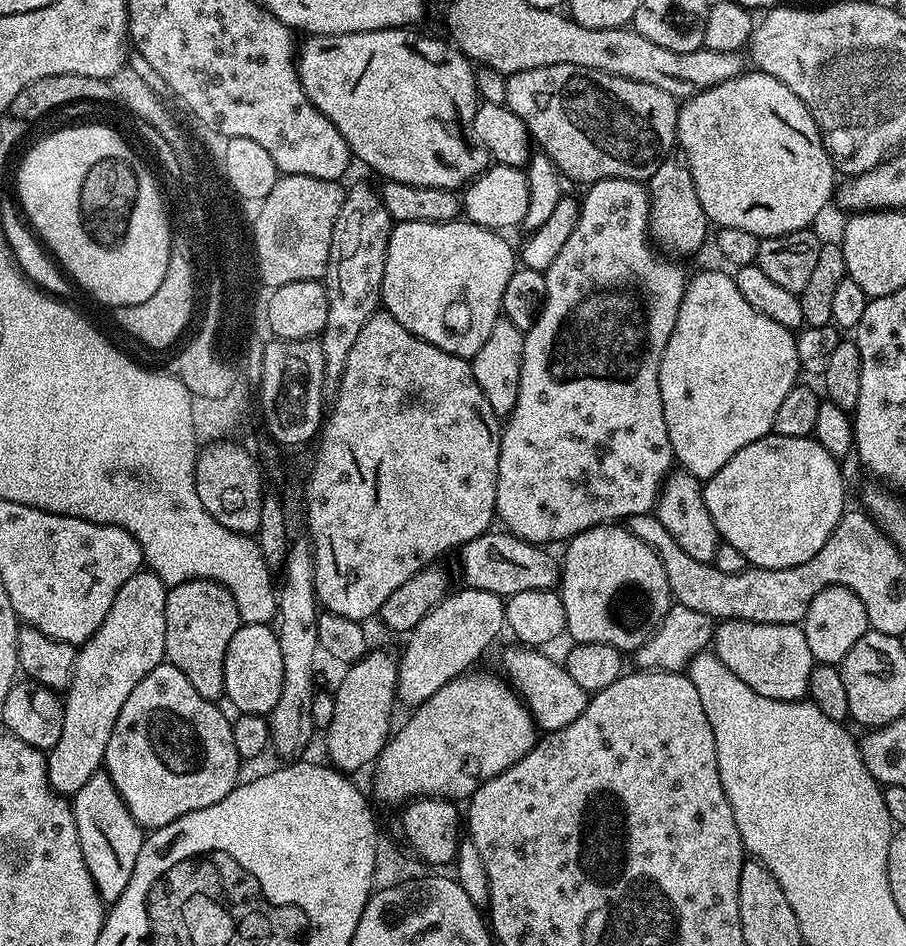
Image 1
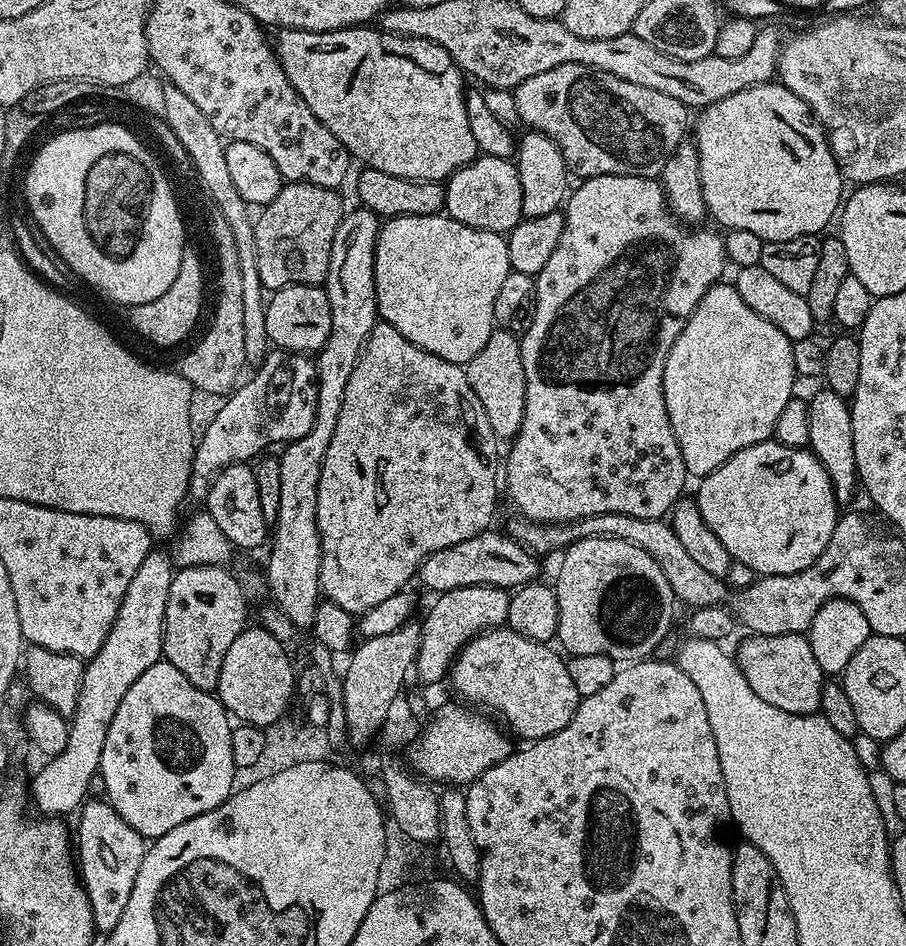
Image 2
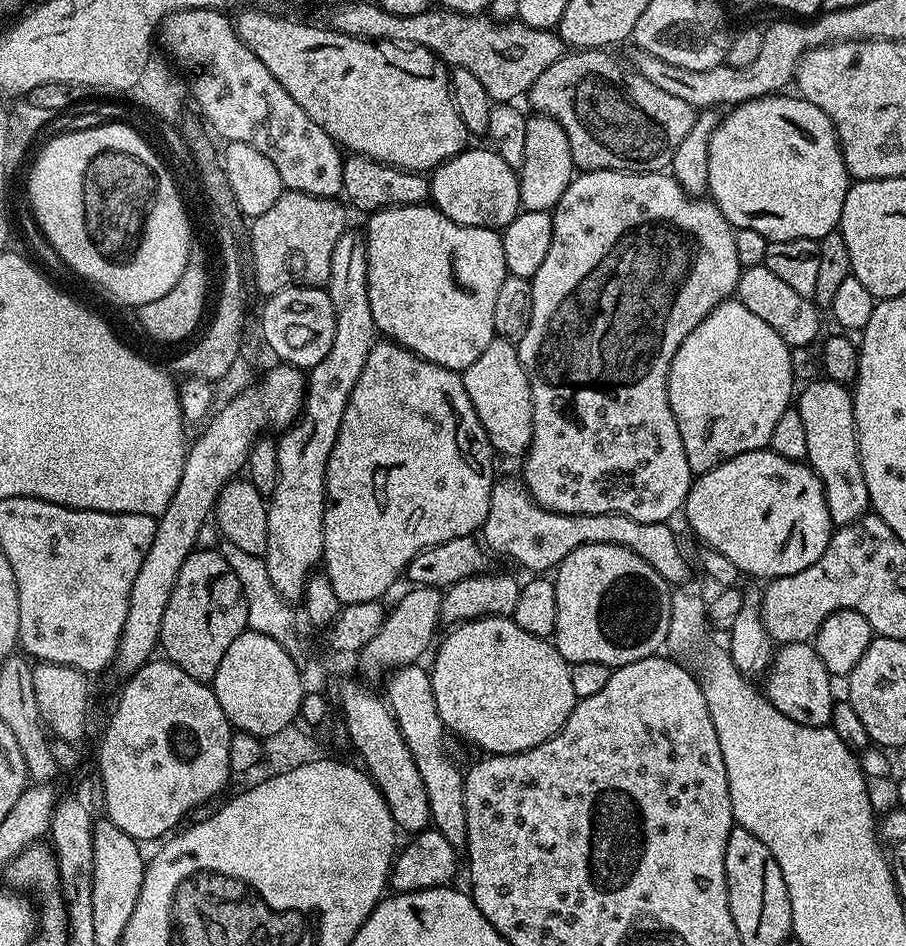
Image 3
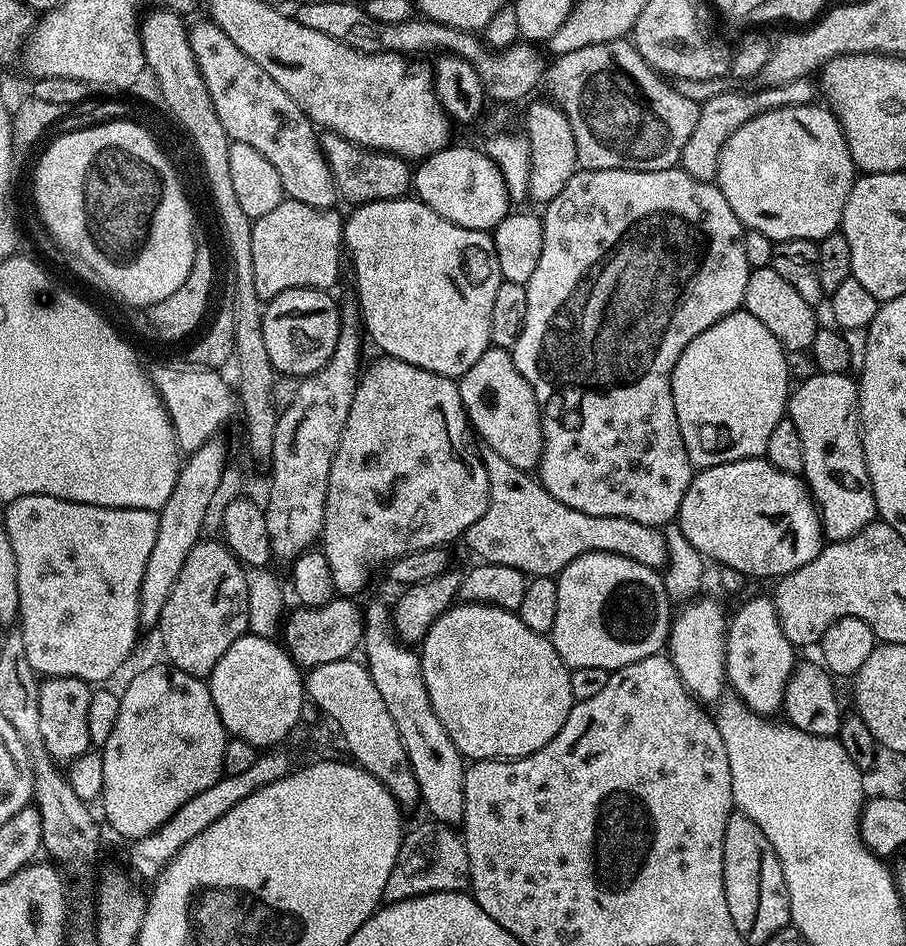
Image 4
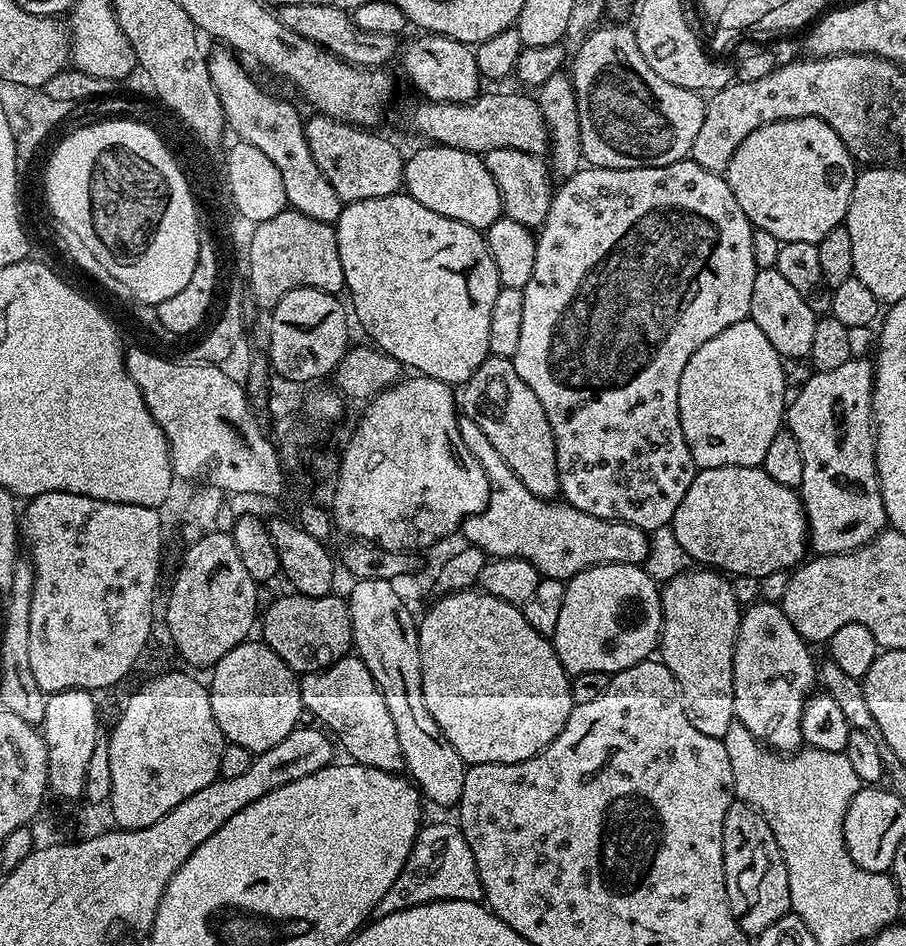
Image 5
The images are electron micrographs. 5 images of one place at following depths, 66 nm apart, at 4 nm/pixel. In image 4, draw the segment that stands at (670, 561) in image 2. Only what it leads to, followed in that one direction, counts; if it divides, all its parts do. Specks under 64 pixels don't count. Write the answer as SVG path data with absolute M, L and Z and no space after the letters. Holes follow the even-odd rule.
M481 447L479 453L488 475L488 505L486 514L464 532L462 540L480 555L477 557L483 563L514 566L514 570L522 570L529 578L555 578L570 562L591 552L618 554L657 570L668 563L666 538L660 528L621 516L582 514L582 510L558 502L532 472L510 466L506 458L498 458L489 448Z

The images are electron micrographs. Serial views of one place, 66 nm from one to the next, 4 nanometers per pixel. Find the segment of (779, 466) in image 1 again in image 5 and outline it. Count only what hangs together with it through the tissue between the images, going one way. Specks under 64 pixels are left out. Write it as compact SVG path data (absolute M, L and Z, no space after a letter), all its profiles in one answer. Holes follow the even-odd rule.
M722 466L721 468L701 468L696 473L694 482L690 482L690 490L686 490L686 498L678 502L678 510L674 510L671 525L674 538L682 545L682 550L700 566L707 566L721 573L737 576L769 576L775 572L788 572L795 569L805 559L808 543L808 520L804 517L804 505L795 488L782 486L782 482L774 482L763 467L743 468Z

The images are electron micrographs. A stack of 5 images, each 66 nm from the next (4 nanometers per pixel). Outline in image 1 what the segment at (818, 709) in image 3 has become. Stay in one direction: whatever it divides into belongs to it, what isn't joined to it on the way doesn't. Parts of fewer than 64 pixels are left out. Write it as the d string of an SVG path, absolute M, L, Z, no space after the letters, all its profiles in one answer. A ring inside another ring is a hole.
M726 620L717 623L714 628L714 651L718 659L726 662L750 690L758 690L765 698L775 700L803 700L808 696L810 674L814 661L810 654L810 646L806 643L806 634L800 624L763 624L762 622L746 622L745 620Z

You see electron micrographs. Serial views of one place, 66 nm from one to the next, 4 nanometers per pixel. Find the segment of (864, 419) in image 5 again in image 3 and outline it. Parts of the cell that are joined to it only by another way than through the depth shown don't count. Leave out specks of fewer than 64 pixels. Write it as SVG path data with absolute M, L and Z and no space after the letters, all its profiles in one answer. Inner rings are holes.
M827 378L805 383L803 388L804 393L798 396L798 407L806 429L807 463L822 482L833 525L849 524L870 508L856 441L853 393L845 385Z

